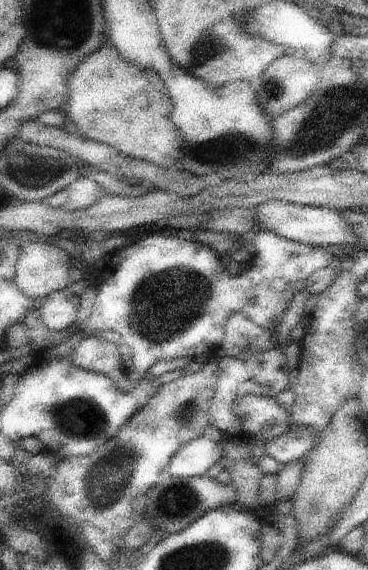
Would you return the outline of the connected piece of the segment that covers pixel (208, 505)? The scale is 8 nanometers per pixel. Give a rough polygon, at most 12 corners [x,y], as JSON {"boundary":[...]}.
{"boundary":[[169,474],[147,491],[142,516],[161,537],[237,501],[207,474]]}

